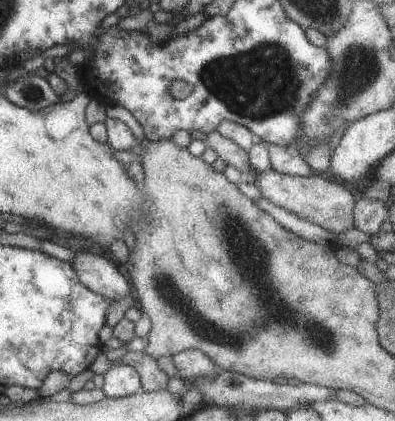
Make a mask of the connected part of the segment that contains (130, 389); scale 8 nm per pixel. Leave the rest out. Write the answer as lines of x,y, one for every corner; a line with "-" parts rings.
127,364
110,367
104,374
101,389
109,398
124,398
142,389
139,374

